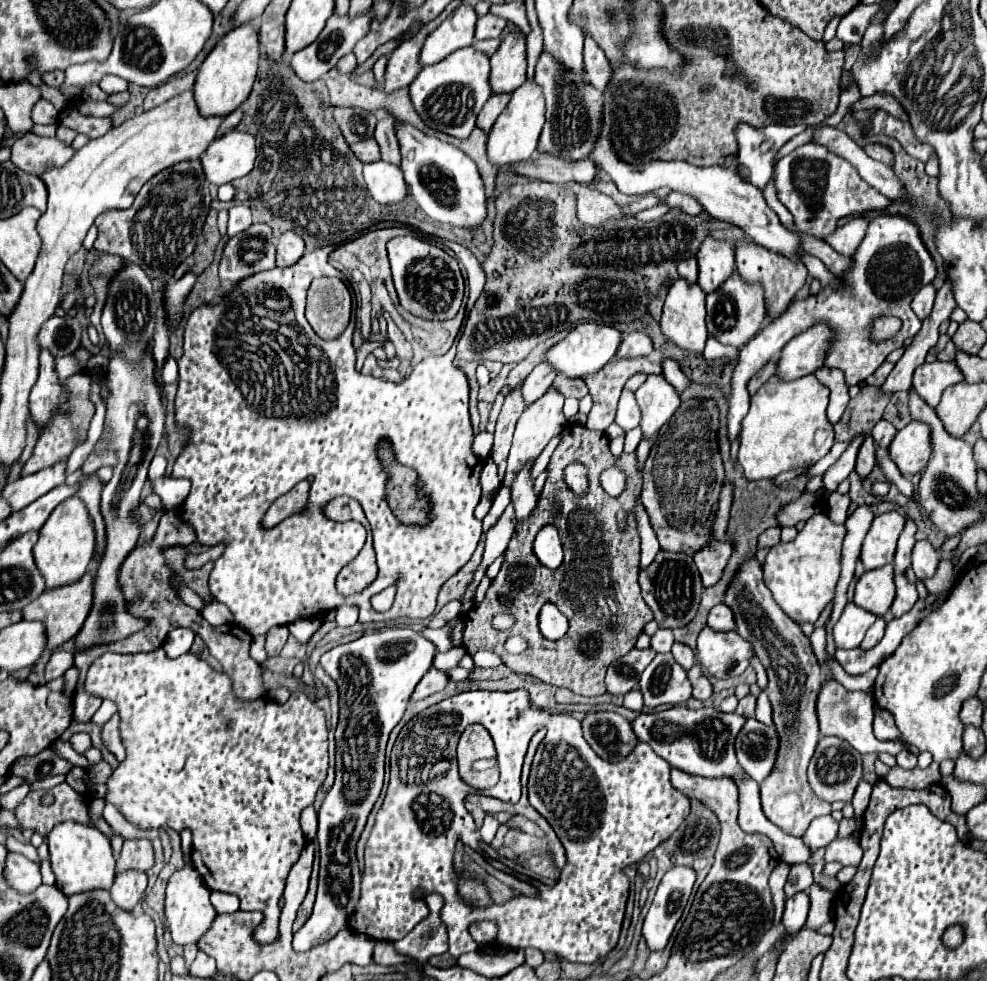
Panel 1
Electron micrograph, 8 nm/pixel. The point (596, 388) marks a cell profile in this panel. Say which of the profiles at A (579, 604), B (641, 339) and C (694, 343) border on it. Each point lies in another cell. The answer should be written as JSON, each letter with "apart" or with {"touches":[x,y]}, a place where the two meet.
{"A":{"touches":[594,429]},"B":{"touches":[631,357]},"C":"apart"}

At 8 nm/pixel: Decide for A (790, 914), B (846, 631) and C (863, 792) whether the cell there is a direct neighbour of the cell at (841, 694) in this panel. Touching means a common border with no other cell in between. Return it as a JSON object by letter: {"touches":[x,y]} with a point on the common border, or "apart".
{"A":"apart","B":"apart","C":"apart"}

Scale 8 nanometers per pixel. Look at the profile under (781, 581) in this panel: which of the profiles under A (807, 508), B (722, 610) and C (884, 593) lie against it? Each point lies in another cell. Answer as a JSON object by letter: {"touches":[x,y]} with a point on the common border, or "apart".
{"A":{"touches":[816,514]},"B":"apart","C":"apart"}

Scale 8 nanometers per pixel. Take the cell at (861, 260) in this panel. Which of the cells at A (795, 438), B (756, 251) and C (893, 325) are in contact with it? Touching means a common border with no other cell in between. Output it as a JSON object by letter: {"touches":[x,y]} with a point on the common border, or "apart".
{"A":{"touches":[744,416]},"B":{"touches":[784,310]},"C":{"touches":[884,339]}}

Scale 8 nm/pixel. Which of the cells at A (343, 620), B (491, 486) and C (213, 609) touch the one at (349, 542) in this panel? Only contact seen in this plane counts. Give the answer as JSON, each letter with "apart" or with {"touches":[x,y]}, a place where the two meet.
{"A":{"touches":[351,605]},"B":{"touches":[480,493]},"C":{"touches":[227,608]}}

